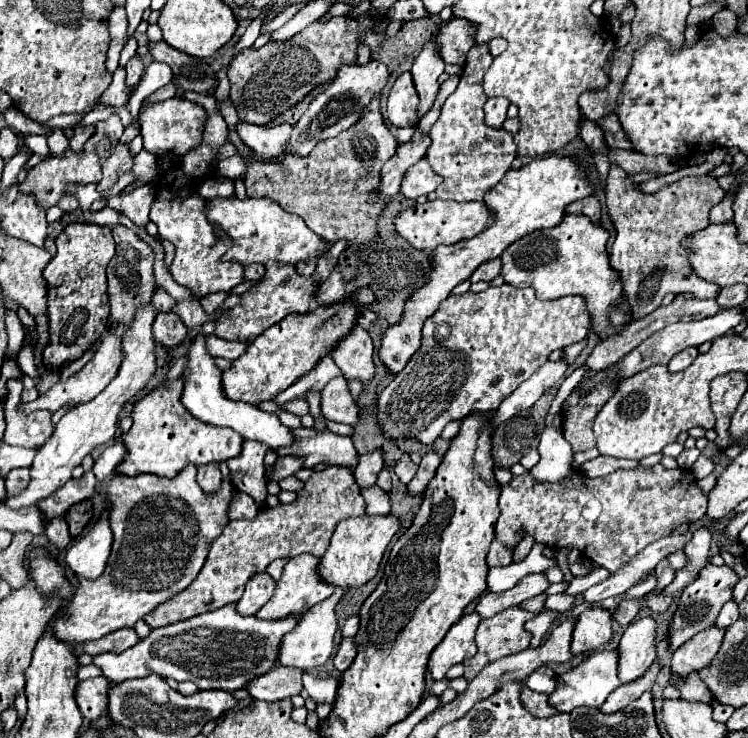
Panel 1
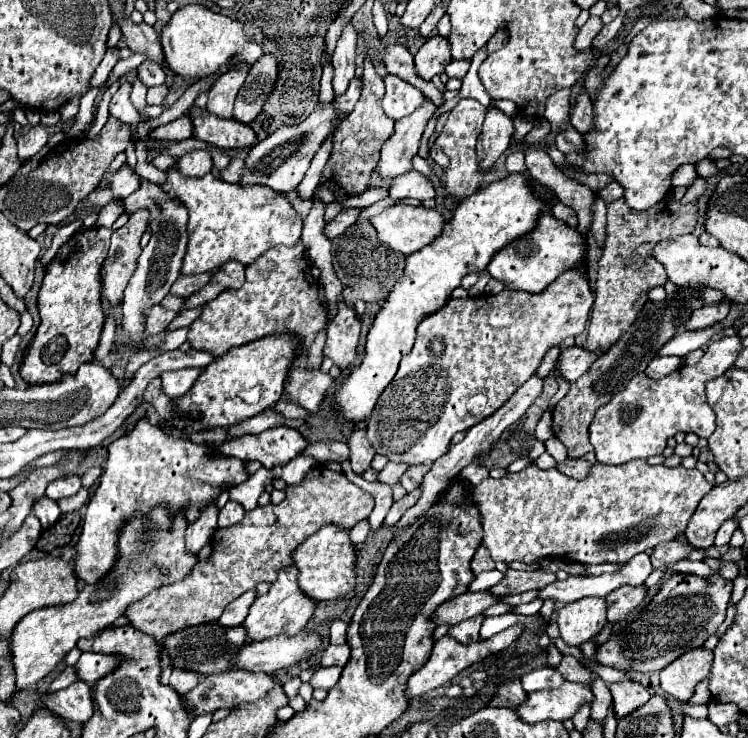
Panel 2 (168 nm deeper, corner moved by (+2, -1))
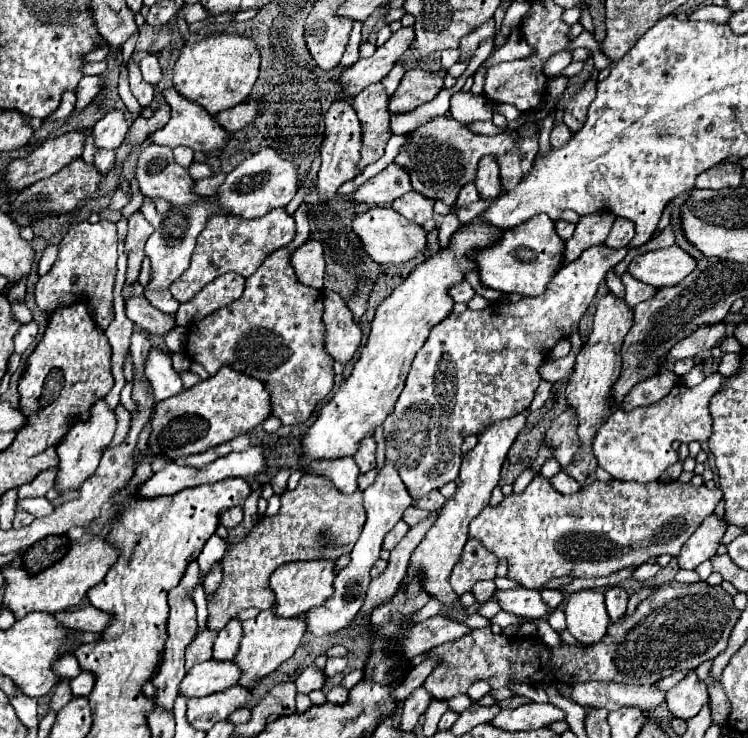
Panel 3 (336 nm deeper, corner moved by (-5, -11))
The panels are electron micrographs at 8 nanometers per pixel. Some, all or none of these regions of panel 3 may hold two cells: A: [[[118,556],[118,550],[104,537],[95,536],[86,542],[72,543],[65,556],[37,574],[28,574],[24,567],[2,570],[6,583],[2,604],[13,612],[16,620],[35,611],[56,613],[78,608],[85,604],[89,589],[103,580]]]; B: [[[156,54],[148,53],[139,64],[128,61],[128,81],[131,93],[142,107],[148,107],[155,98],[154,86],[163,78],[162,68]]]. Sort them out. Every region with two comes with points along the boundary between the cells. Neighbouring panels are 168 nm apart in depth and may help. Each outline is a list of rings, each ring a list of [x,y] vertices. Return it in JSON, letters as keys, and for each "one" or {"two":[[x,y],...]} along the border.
{"A":"one","B":{"two":[[138,64],[142,77],[153,87]]}}

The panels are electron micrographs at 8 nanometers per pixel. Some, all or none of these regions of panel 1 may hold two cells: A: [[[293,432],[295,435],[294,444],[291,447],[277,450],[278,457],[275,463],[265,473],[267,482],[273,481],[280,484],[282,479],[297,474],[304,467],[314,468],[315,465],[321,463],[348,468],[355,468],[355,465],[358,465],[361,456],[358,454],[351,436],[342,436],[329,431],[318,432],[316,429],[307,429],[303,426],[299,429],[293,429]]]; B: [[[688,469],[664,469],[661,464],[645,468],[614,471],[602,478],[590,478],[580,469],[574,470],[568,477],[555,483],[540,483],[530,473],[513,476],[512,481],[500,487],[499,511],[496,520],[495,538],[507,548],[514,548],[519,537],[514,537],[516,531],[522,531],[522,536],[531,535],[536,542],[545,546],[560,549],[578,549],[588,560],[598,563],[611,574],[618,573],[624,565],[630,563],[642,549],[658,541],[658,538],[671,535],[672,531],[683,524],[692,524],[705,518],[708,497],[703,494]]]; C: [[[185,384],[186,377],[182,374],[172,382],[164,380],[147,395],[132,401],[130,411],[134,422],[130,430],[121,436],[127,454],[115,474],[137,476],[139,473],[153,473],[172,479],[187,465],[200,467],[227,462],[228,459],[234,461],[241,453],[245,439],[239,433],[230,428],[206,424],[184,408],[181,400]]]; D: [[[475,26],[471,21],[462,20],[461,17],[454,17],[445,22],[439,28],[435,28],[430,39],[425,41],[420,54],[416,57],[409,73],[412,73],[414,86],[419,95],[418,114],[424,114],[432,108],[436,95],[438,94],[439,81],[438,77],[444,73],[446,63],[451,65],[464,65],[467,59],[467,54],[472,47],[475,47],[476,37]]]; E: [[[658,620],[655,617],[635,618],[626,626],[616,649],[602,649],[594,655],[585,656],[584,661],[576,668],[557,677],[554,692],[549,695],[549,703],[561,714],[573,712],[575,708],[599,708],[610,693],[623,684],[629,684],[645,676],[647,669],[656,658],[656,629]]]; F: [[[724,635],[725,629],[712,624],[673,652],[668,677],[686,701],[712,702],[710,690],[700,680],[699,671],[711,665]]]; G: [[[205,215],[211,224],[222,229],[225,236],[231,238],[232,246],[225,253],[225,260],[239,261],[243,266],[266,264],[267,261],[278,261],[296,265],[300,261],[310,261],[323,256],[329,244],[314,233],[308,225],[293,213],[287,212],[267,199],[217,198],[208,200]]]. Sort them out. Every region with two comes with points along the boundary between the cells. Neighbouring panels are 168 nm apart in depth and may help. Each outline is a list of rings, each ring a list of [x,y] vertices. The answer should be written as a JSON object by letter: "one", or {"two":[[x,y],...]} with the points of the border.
{"A":{"two":[[278,457],[282,455],[301,455],[304,458],[304,466]]},"B":"one","C":"one","D":{"two":[[439,28],[437,36],[438,51],[445,63]]},"E":{"two":[[617,647],[617,676],[623,683]]},"F":{"two":[[670,672],[678,678],[684,678],[691,671],[698,672]]},"G":"one"}

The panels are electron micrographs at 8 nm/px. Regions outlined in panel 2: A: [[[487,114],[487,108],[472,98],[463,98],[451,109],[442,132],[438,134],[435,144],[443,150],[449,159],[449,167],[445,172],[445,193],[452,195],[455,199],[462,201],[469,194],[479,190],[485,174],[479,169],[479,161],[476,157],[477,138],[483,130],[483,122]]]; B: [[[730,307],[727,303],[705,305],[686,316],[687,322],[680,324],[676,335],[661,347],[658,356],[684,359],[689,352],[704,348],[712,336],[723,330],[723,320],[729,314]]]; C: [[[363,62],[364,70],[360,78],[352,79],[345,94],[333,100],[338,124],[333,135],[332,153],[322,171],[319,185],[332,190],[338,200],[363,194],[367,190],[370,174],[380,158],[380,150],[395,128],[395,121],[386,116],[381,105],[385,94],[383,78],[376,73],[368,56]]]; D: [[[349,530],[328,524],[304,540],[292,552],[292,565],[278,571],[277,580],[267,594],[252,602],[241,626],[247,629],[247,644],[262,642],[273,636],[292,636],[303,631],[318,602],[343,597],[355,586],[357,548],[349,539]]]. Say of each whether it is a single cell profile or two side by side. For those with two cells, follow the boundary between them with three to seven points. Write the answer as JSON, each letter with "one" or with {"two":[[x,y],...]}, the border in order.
{"A":"one","B":{"two":[[722,322],[718,321],[704,329],[697,330],[686,329],[683,324]]},"C":{"two":[[360,78],[359,98],[354,104],[353,110],[346,117],[338,121]]},"D":{"two":[[292,565],[296,569],[298,587],[317,602]]}}

